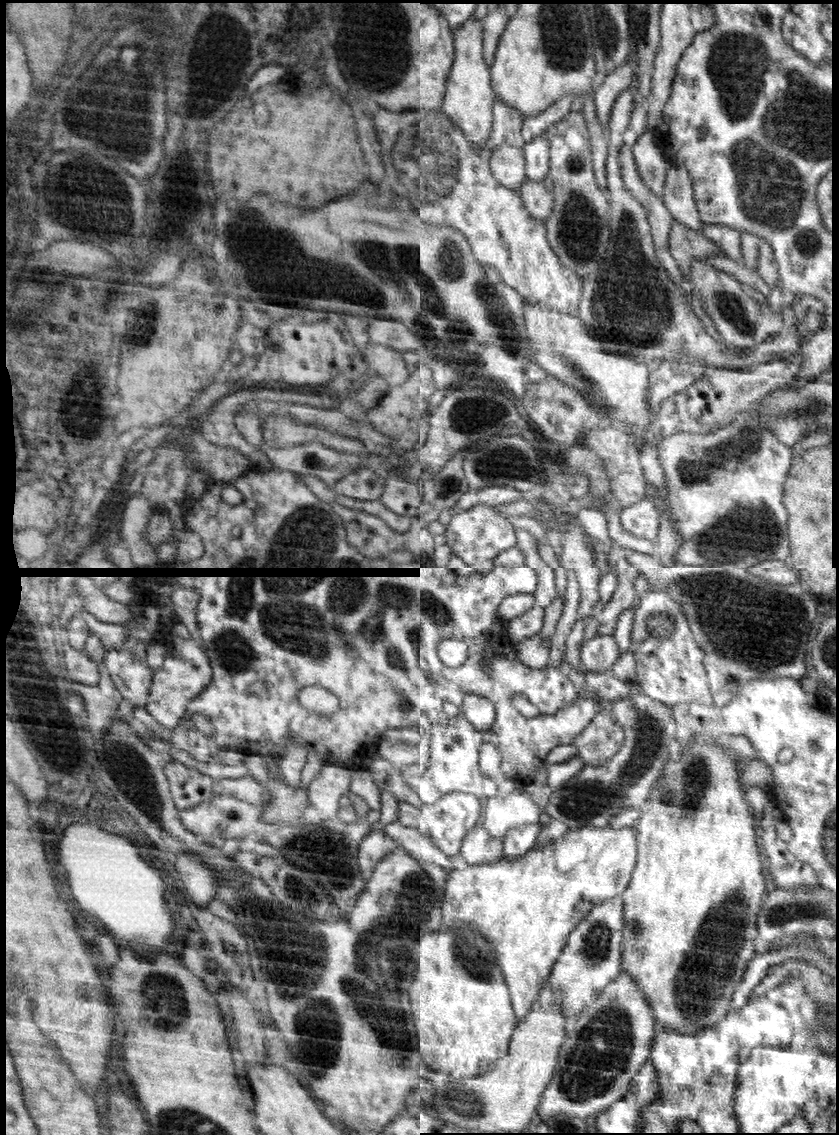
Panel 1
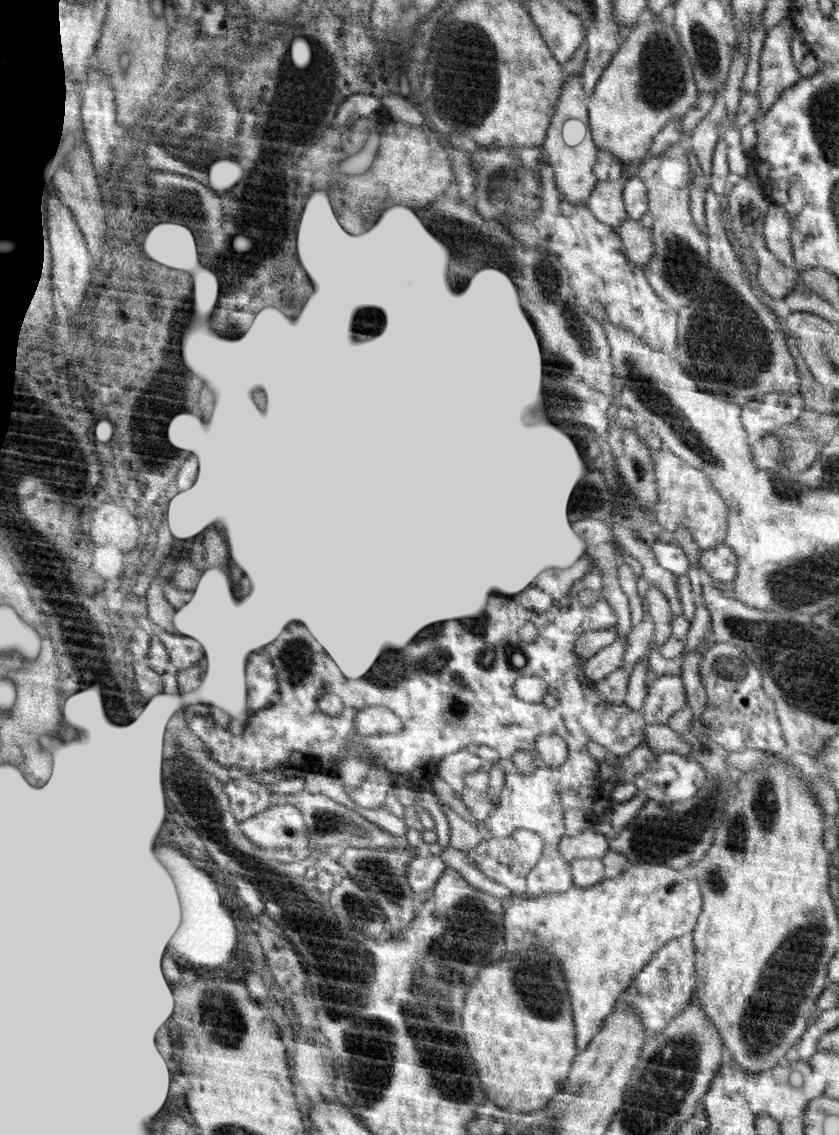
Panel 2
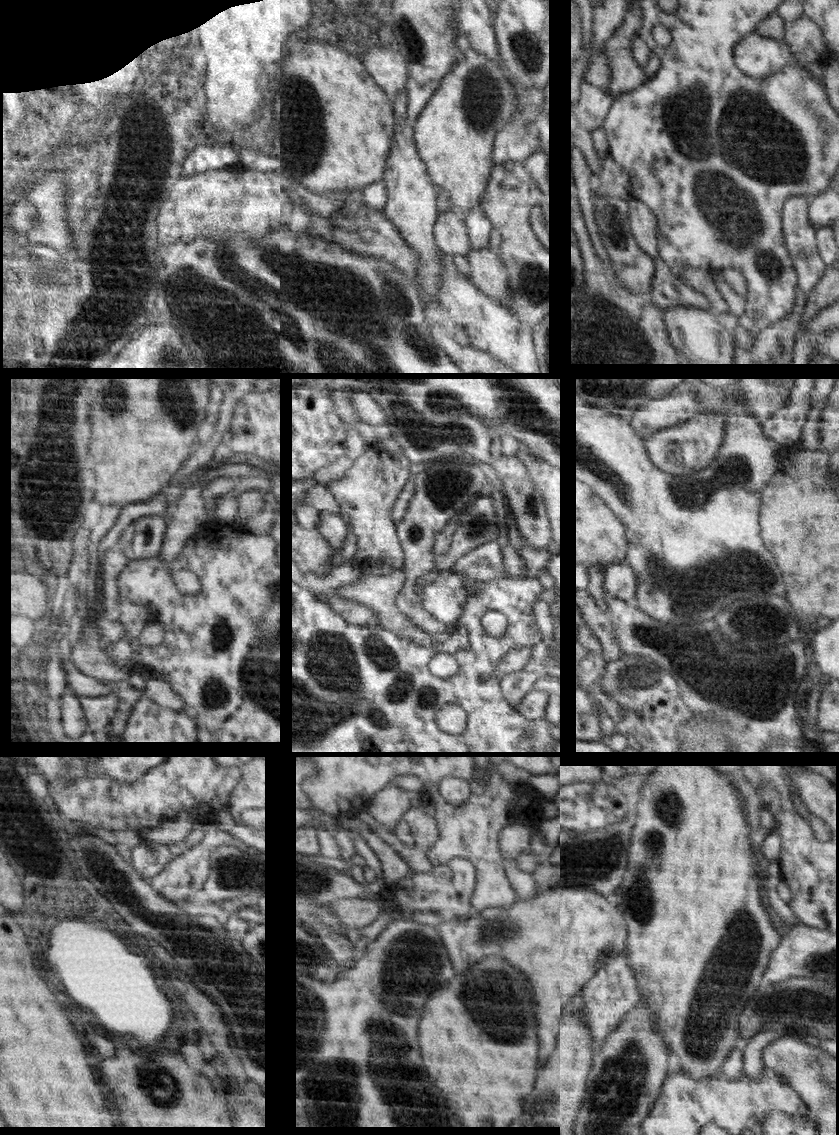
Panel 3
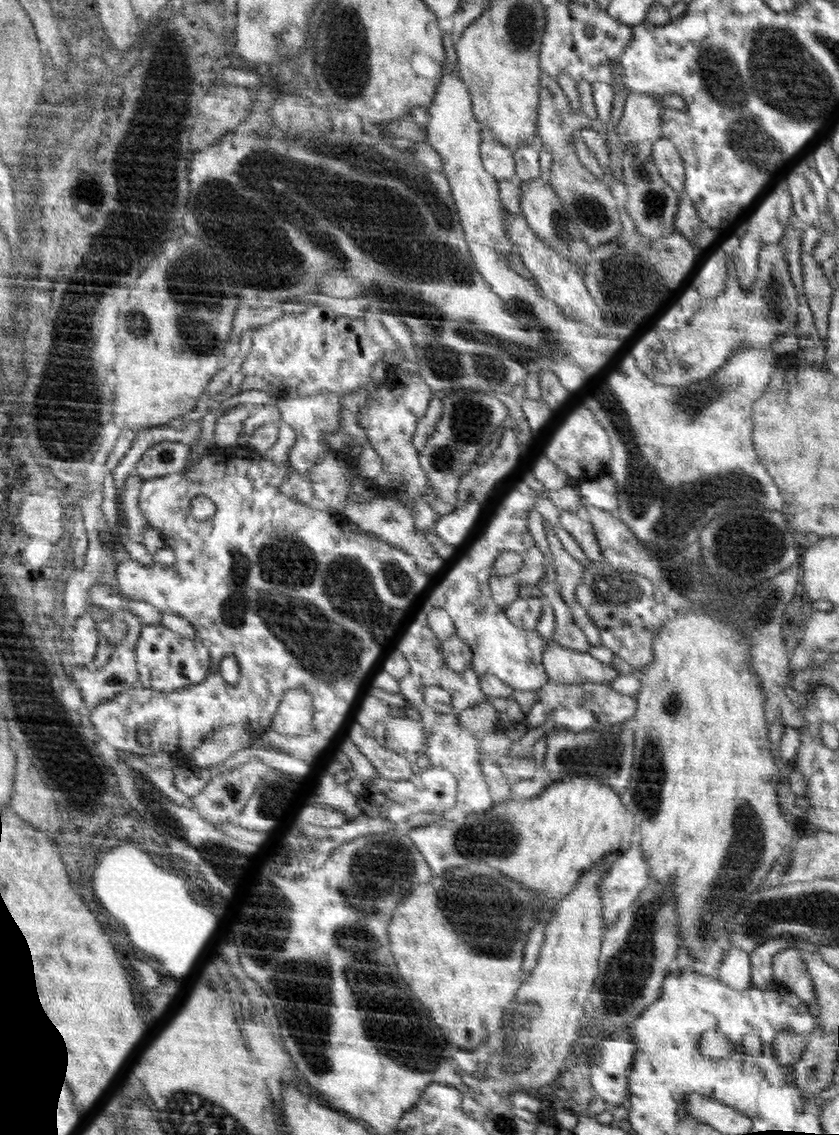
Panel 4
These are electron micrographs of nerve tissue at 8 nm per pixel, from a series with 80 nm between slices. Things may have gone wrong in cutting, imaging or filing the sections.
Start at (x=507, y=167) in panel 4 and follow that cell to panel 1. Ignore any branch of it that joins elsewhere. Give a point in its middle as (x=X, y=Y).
(x=508, y=163)

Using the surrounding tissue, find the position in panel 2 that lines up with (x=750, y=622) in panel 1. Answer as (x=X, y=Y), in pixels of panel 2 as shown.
(x=826, y=671)

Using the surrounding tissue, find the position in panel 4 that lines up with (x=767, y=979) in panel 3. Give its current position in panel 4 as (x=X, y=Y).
(x=773, y=885)

